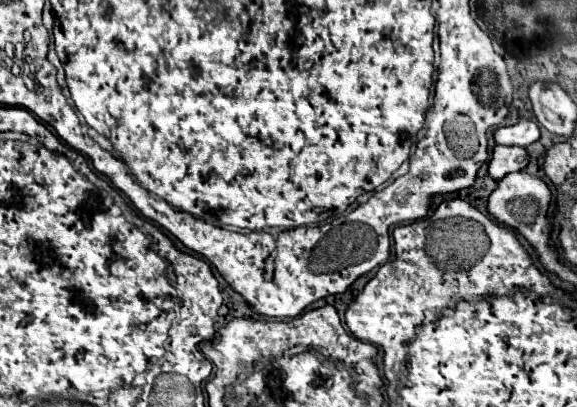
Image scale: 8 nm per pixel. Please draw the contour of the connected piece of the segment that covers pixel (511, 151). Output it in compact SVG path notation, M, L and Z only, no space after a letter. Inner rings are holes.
M495 146L487 172L493 180L501 180L509 172L523 170L527 162L529 162L527 152L521 146Z

